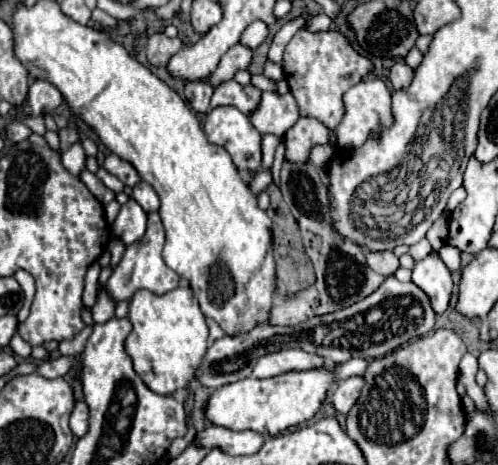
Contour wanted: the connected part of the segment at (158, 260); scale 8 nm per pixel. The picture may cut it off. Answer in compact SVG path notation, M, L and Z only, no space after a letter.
M150 213L148 215L148 229L146 229L144 237L126 249L124 257L120 259L120 263L114 267L110 279L106 281L106 293L116 303L120 303L120 301L130 301L130 297L140 289L148 289L154 295L164 295L164 293L172 291L174 287L178 287L180 277L176 273L176 283L174 283L174 271L162 259L162 247L164 247L164 227L162 227L160 215Z

